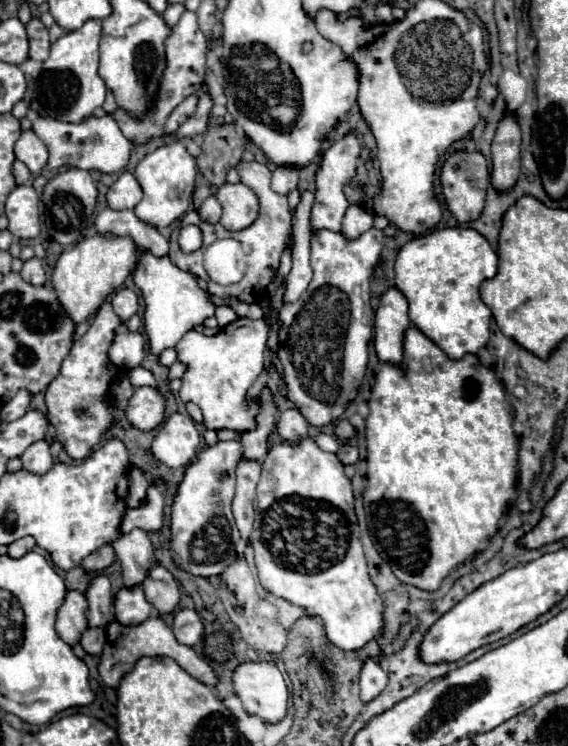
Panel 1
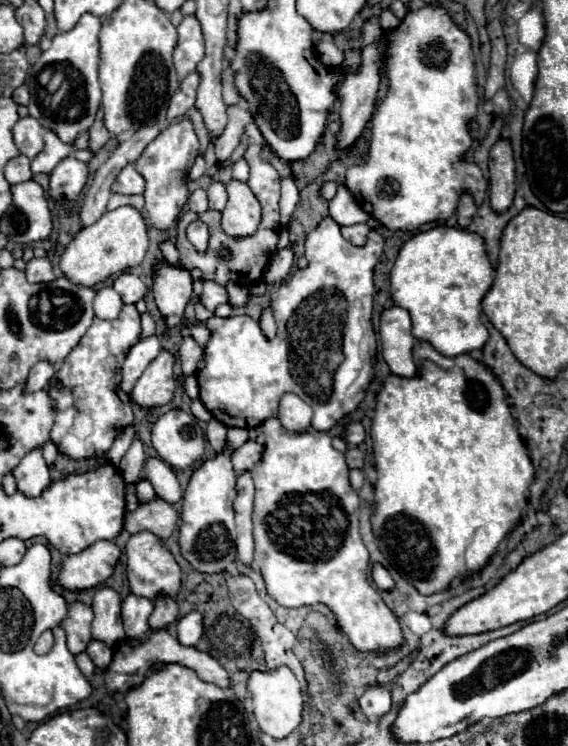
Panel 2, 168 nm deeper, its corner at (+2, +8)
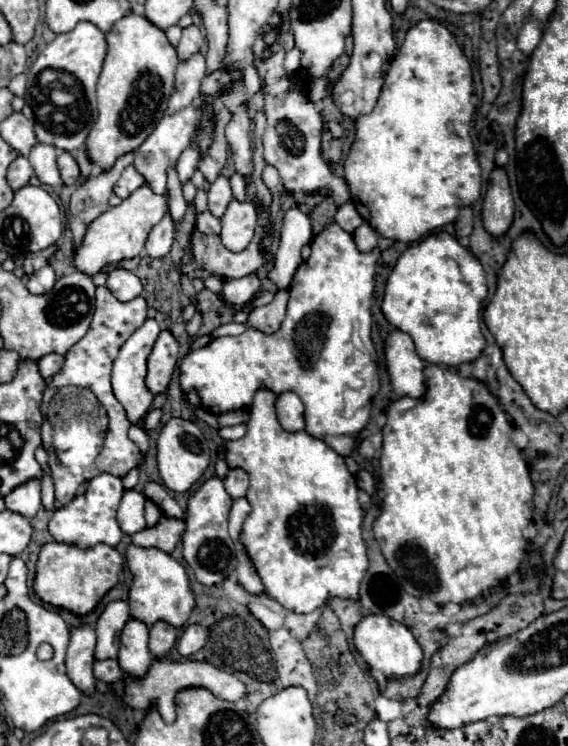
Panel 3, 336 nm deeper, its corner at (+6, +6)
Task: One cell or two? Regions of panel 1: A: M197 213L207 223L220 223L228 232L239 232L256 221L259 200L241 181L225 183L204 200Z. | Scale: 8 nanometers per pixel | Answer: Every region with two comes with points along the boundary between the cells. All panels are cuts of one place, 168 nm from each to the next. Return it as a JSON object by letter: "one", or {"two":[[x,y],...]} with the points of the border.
{"A":{"two":[[213,193],[221,205],[222,212],[218,220],[219,222]]}}

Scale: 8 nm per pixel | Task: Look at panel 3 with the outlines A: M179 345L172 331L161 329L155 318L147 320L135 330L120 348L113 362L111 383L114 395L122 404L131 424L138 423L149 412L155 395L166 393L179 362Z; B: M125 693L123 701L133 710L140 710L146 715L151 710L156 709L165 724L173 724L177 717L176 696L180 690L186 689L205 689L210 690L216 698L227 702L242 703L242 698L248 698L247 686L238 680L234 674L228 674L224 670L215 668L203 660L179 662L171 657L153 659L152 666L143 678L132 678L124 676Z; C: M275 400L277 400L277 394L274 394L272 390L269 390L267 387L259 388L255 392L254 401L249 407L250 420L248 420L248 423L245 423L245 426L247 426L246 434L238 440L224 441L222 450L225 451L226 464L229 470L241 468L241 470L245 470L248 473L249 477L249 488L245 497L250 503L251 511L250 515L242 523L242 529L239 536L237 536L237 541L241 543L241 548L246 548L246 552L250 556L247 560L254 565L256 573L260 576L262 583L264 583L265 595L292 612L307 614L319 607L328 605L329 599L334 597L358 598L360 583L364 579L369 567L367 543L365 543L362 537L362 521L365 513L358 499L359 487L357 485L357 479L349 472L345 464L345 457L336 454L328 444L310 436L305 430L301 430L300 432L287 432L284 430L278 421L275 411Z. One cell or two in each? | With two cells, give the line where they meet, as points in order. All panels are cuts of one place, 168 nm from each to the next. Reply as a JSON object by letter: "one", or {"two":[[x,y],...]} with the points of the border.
{"A":{"two":[[161,329],[155,338],[146,361],[144,381],[145,385],[154,395]]},"B":"one","C":"one"}

